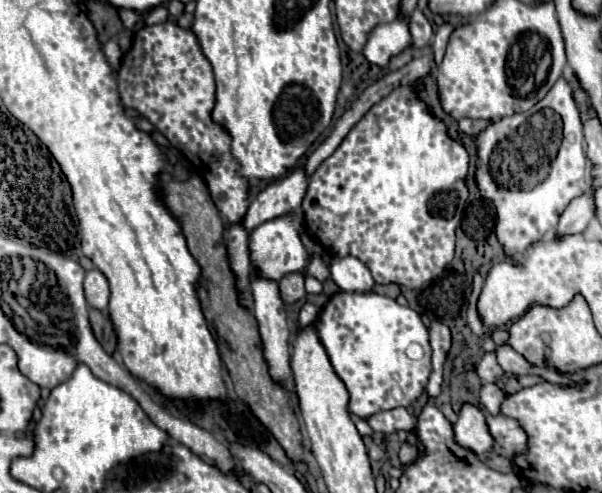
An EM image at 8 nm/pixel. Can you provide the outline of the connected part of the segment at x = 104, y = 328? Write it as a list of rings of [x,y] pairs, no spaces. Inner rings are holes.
[[[90,310],[90,326],[96,336],[96,340],[102,344],[102,348],[112,356],[116,352],[116,334],[112,322],[100,312],[100,310]]]

